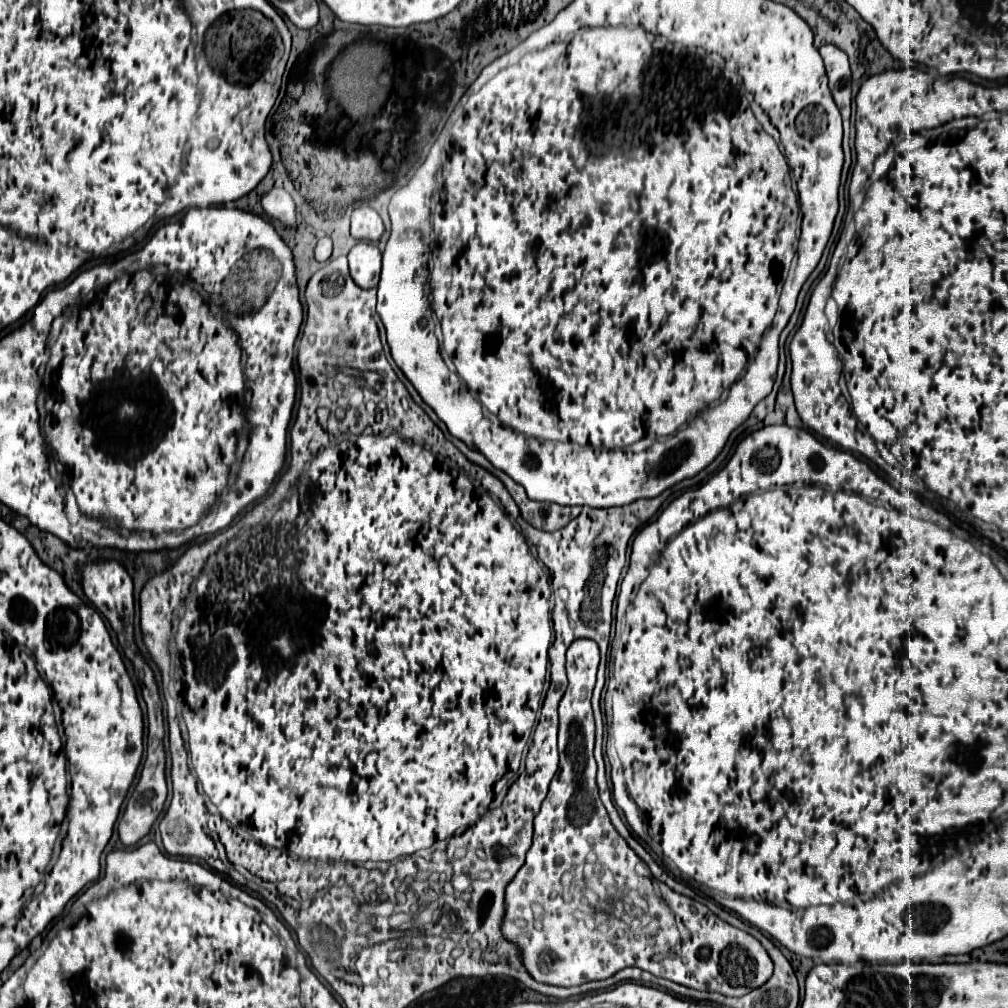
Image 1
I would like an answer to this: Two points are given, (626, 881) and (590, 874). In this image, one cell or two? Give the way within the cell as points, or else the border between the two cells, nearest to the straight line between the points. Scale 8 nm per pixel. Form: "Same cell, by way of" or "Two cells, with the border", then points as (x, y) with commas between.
Same cell, by way of (606, 896)

